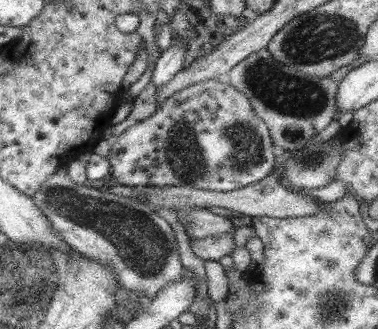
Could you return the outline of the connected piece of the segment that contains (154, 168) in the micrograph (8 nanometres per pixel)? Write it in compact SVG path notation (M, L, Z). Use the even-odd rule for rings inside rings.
M209 80L207 82L201 82L199 84L193 84L185 89L175 93L171 98L159 103L157 111L151 115L148 119L137 122L130 126L123 132L117 141L112 145L112 153L110 153L109 165L110 169L113 169L112 178L117 181L121 186L193 186L209 191L233 191L258 183L264 178L267 178L270 172L275 172L275 167L279 163L279 160L273 154L273 137L271 136L269 126L258 117L254 109L253 103L246 97L241 91L234 88L231 84L223 84L218 80Z

